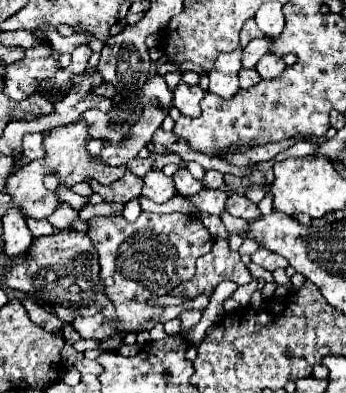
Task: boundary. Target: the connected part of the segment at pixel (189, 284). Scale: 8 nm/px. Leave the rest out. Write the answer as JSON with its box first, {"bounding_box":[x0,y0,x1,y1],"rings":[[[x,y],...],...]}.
{"bounding_box":[173,239,251,297],"rings":[[[215,239],[213,249],[199,257],[197,273],[193,275],[193,279],[175,287],[173,293],[185,297],[195,297],[201,293],[211,295],[217,283],[225,279],[235,281],[237,285],[245,285],[251,281],[251,275],[249,269],[243,265],[241,255],[229,249],[227,239]]]}

